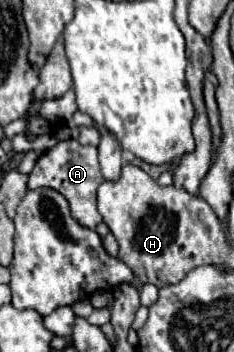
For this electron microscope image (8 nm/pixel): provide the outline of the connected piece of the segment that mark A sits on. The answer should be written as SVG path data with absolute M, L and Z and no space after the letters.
M63 140L55 144L51 150L41 154L37 160L35 168L29 174L29 190L35 190L39 186L53 188L61 192L69 206L71 206L71 216L85 228L95 228L101 222L101 214L97 212L95 206L95 196L97 196L97 186L101 184L103 174L99 170L99 160L97 160L97 148L95 146L81 146L77 140Z

